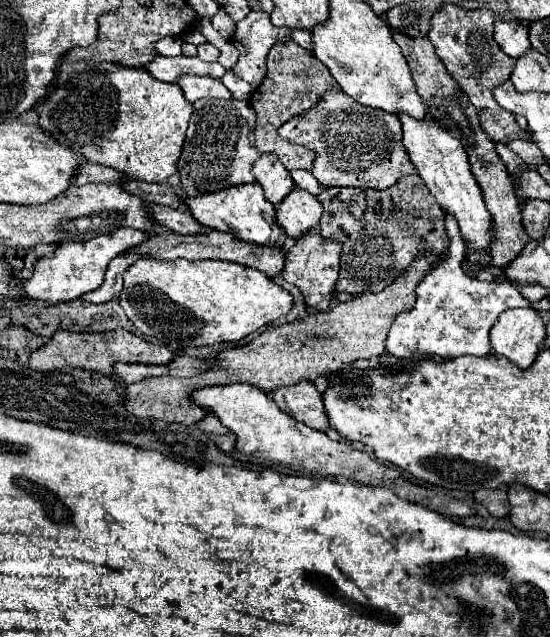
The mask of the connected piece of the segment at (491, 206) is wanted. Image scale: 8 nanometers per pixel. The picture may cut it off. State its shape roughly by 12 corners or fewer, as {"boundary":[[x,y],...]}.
{"boundary":[[460,93],[476,145],[464,139],[492,215],[492,265],[504,269],[530,241],[520,201],[476,109]]}

